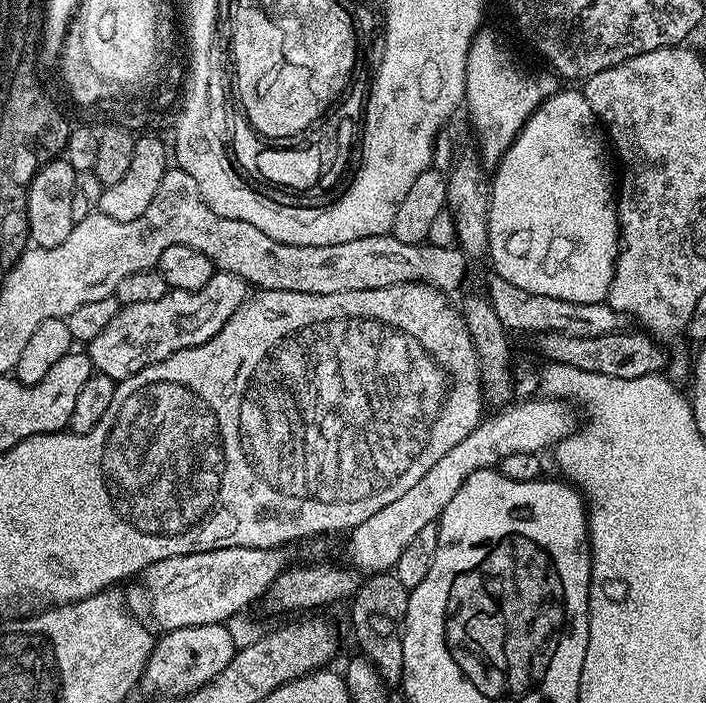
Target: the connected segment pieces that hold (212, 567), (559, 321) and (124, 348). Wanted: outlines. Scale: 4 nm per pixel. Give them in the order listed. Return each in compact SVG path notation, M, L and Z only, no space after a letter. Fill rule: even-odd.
M219 548L154 562L142 573L144 588L148 591L148 608L152 611L151 623L164 632L190 626L224 624L236 613L243 613L247 604L254 603L259 596L261 599L272 587L286 567L282 553L280 548Z
M492 274L489 277L486 295L494 306L494 314L498 314L502 326L507 328L509 333L561 332L598 338L602 334L623 332L629 327L629 317L625 313L615 312L606 302L602 304L562 302L562 298L546 298L546 294L530 294L530 290L522 290L518 286L513 286L501 276Z
M213 271L210 282L206 282L202 290L169 290L158 302L125 304L102 334L87 341L86 351L93 369L119 382L138 374L138 370L146 366L170 358L170 354L178 350L198 346L214 338L249 295L250 286L245 280L229 272Z

